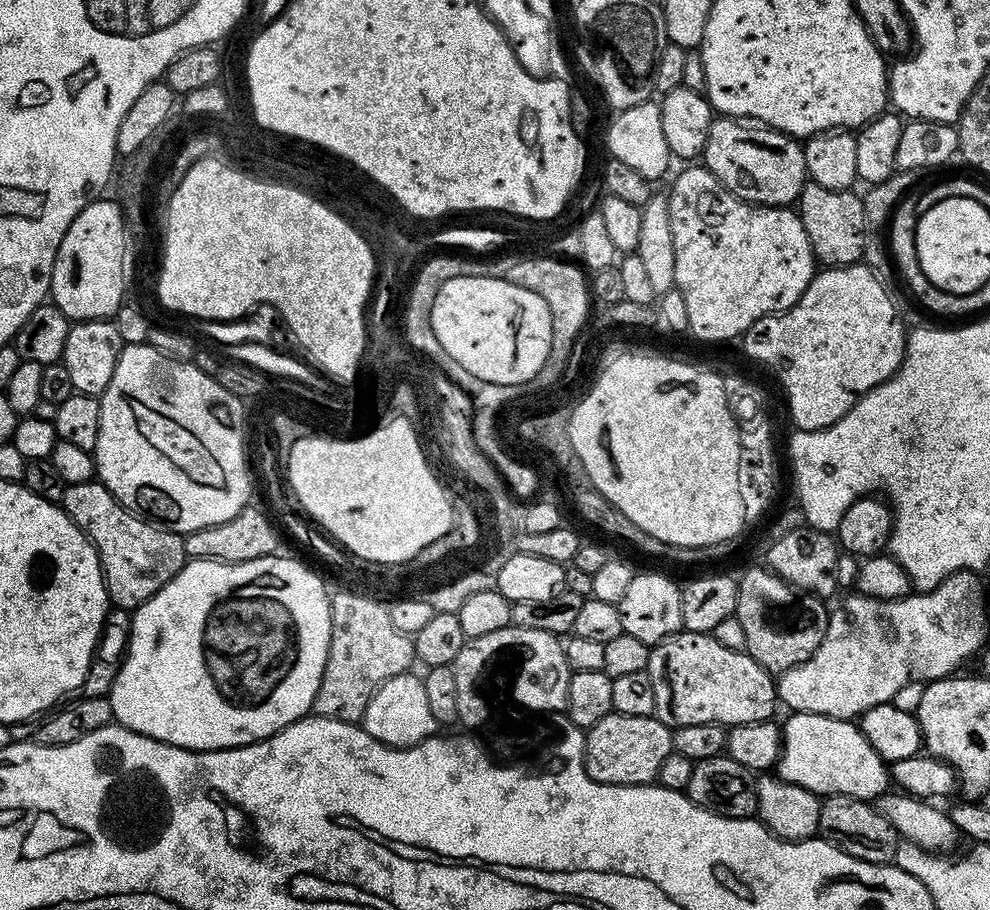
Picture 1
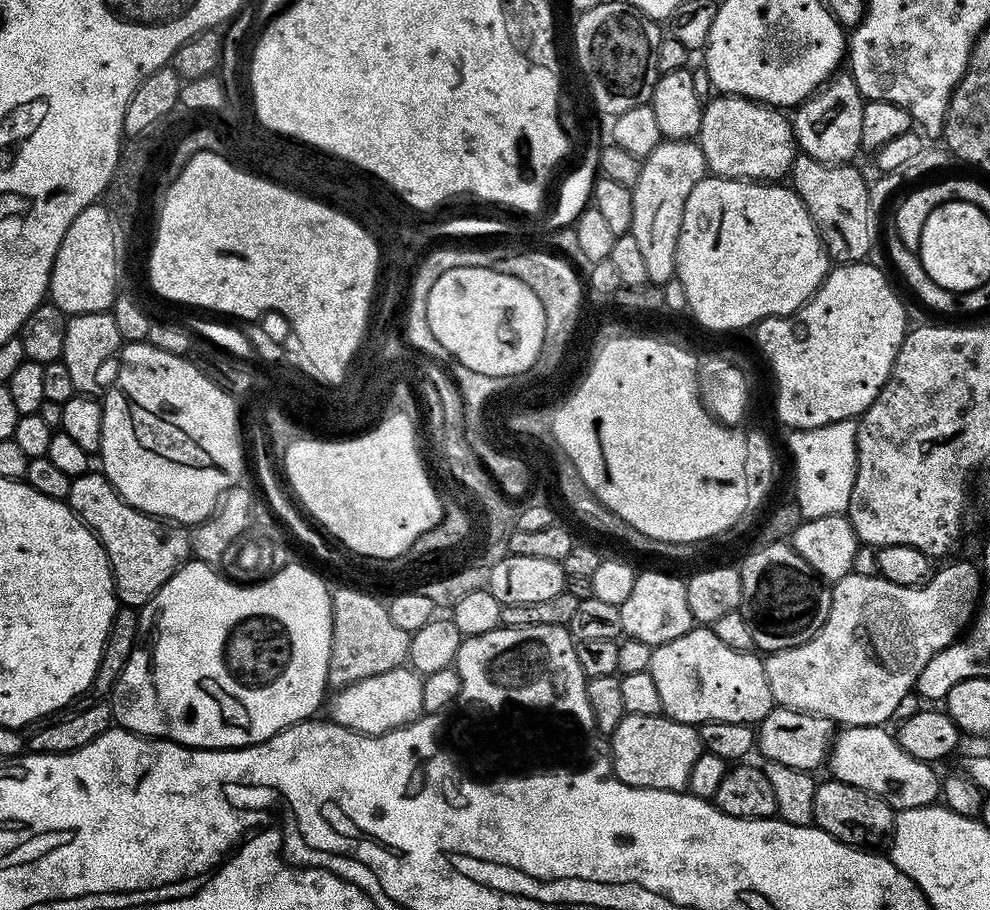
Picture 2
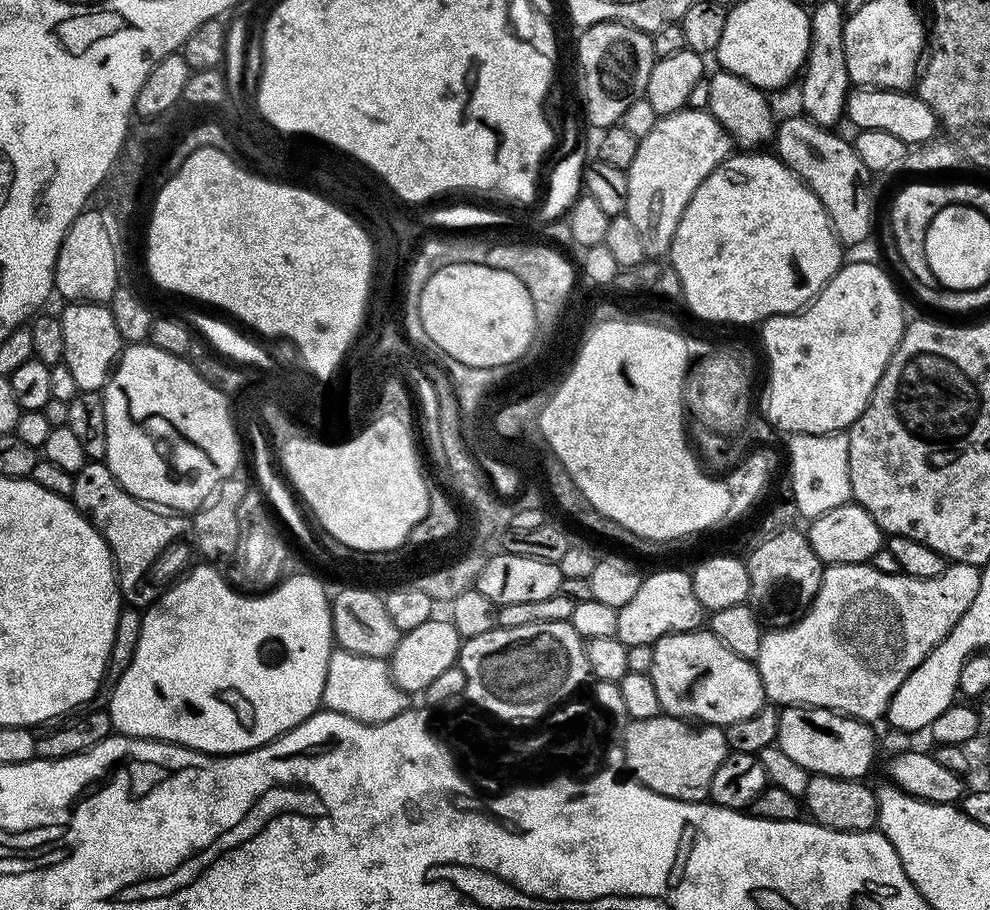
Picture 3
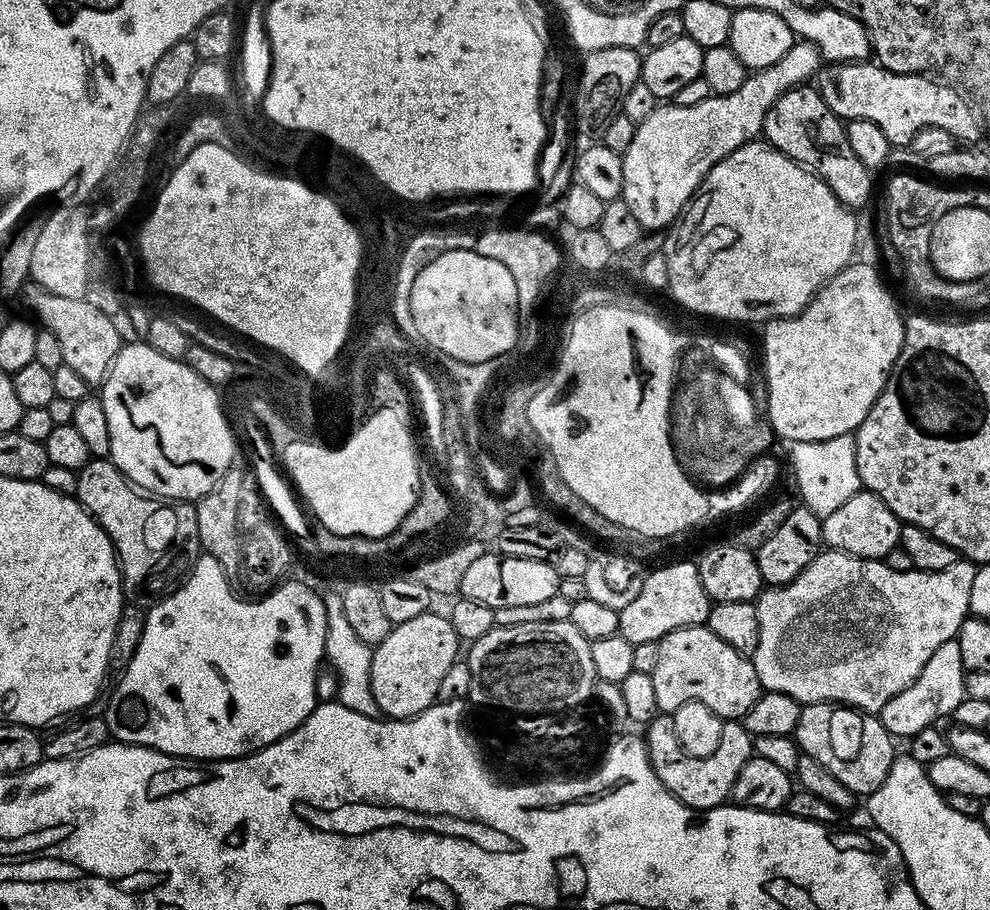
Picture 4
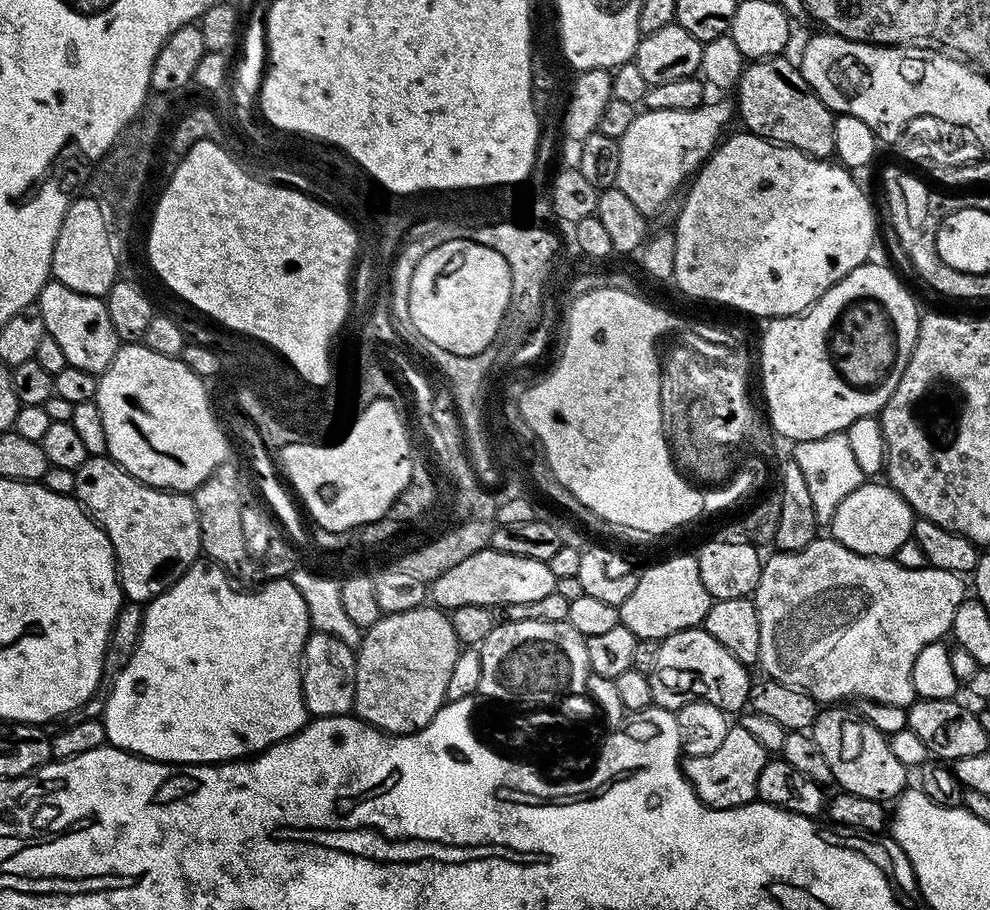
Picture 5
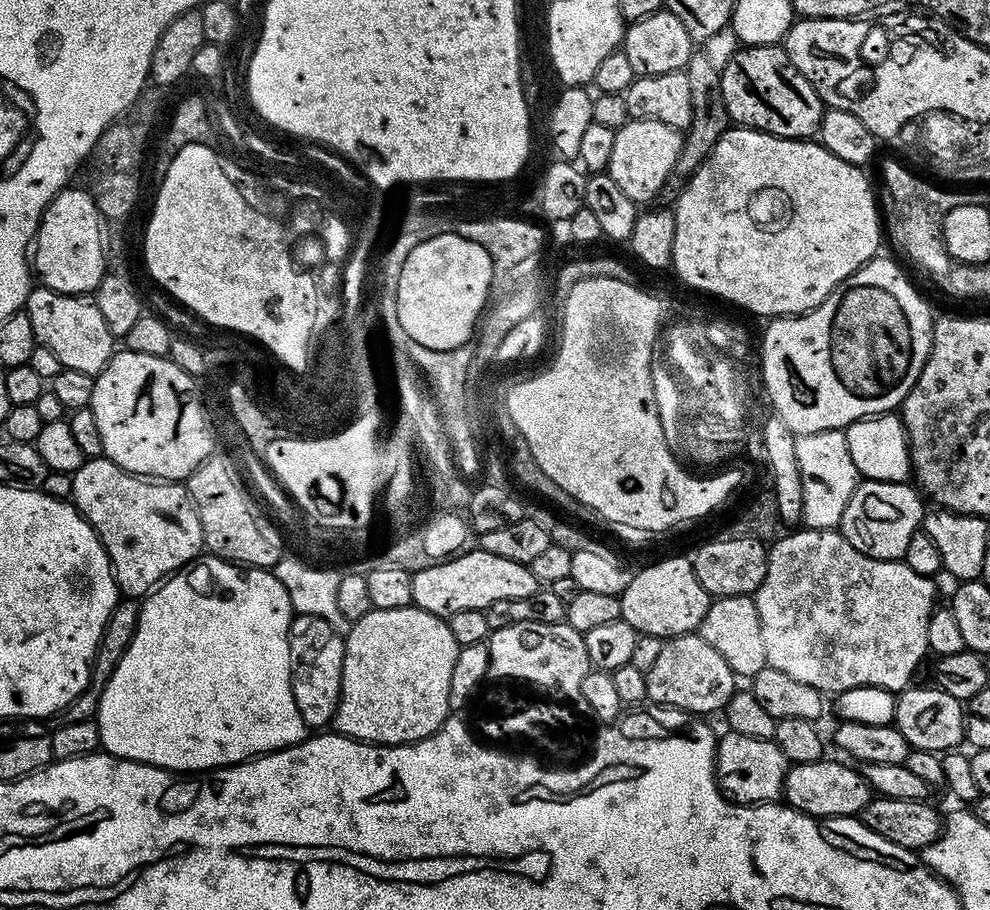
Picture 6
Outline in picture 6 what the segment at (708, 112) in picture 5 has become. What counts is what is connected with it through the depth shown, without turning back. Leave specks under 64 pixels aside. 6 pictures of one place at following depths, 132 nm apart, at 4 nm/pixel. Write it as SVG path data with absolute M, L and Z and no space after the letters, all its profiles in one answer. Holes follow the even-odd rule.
M633 120L616 129L614 150L610 153L607 176L614 178L625 194L637 202L655 201L667 176L674 170L684 137L681 129L671 128L657 120Z

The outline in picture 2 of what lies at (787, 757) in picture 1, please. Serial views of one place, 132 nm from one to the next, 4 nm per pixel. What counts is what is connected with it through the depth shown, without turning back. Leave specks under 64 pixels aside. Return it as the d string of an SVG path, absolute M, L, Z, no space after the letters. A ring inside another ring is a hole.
M844 726L835 733L826 757L831 779L885 797L893 810L926 808L937 803L942 780L931 763L906 754L895 735L884 726Z

